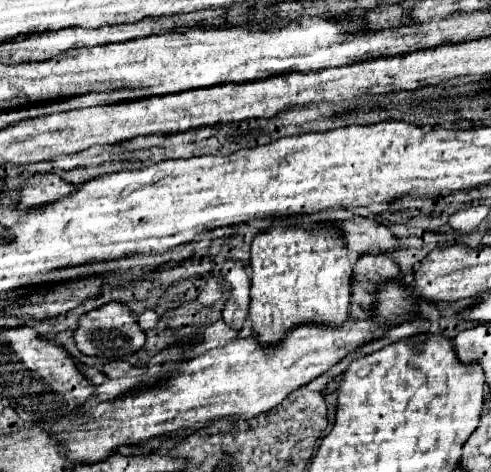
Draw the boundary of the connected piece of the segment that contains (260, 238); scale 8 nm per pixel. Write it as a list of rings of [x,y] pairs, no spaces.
[[[276,220],[268,232],[260,232],[252,242],[252,302],[250,302],[250,324],[258,344],[272,348],[284,340],[286,332],[302,324],[326,324],[340,326],[348,318],[350,304],[350,282],[352,264],[344,238],[332,226],[320,226],[316,230],[304,230],[290,226],[292,220]]]

